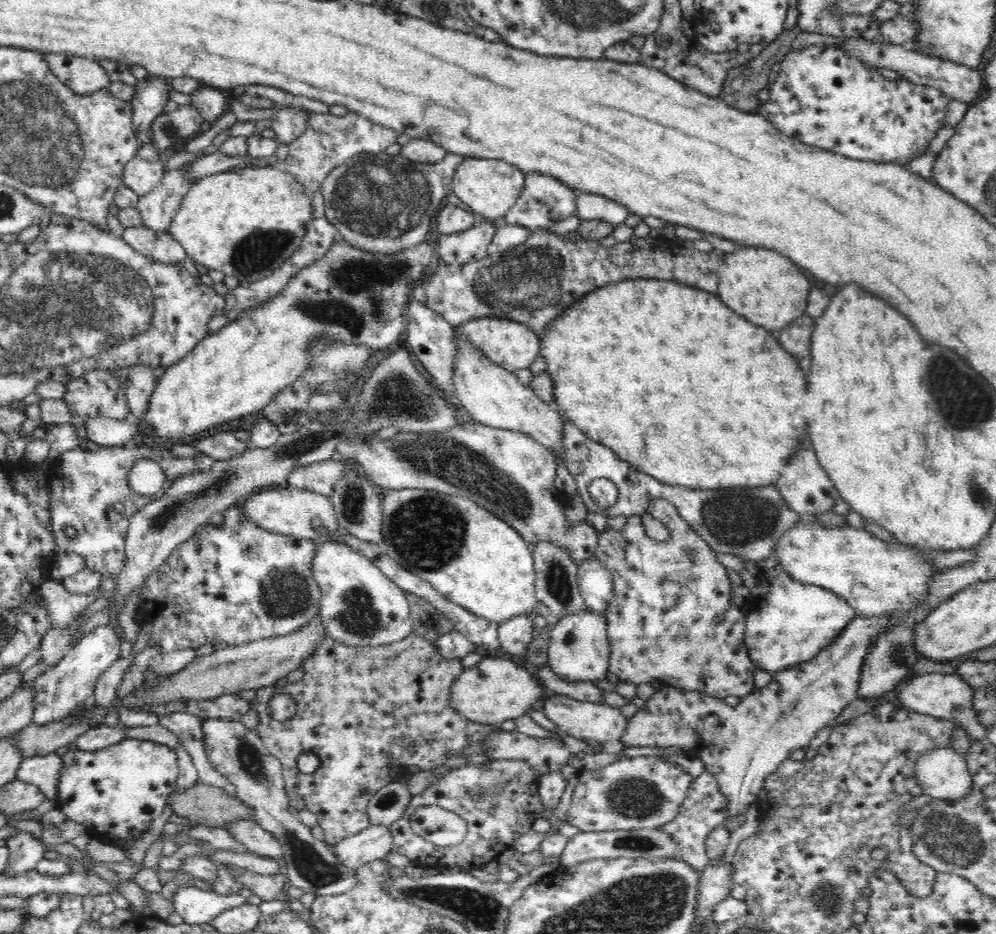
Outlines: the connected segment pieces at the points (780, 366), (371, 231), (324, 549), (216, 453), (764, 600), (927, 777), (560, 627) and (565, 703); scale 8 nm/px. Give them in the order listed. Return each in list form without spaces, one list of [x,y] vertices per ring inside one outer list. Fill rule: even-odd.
[[[652,278],[622,280],[618,284],[606,284],[598,290],[589,292],[584,299],[574,302],[570,308],[566,308],[540,337],[521,322],[492,317],[468,320],[458,325],[456,329],[468,335],[468,339],[478,345],[486,353],[488,359],[511,371],[530,368],[530,365],[534,364],[534,358],[539,354],[544,355],[548,361],[546,371],[554,379],[553,404],[557,406],[557,410],[564,411],[566,417],[574,421],[574,425],[578,426],[588,439],[610,448],[621,460],[666,485],[678,485],[688,489],[716,489],[720,486],[772,486],[780,480],[782,466],[786,466],[792,454],[800,448],[800,444],[804,444],[804,438],[808,432],[808,422],[804,416],[800,416],[800,424],[802,424],[800,428],[794,426],[794,420],[792,420],[792,414],[800,412],[796,402],[802,400],[802,406],[804,406],[804,400],[808,398],[808,380],[806,380],[806,372],[798,364],[798,358],[786,352],[782,344],[766,328],[750,324],[748,320],[744,320],[742,316],[726,308],[726,304],[722,304],[722,300],[718,300],[714,294],[688,288],[677,281]]]
[[[358,153],[332,170],[322,184],[327,220],[336,225],[348,243],[375,254],[398,254],[426,241],[430,218],[450,194],[451,178],[464,156],[447,154],[442,162],[418,164],[400,153],[394,156]]]
[[[335,539],[320,543],[313,565],[314,579],[322,589],[319,620],[325,634],[332,640],[352,647],[386,647],[409,638],[414,632],[414,623],[411,617],[411,606],[404,592],[394,581],[388,580],[382,571],[366,557],[352,550],[345,544],[339,544]]]
[[[228,431],[206,438],[197,438],[192,445],[196,451],[212,457],[215,461],[237,458],[252,448],[248,443],[240,442],[233,433]]]
[[[776,562],[770,570],[762,570],[750,596],[740,608],[745,613],[743,643],[747,655],[757,668],[774,676],[796,664],[812,660],[825,649],[856,614],[847,603],[825,588],[808,587],[792,580]]]
[[[940,748],[920,756],[916,773],[924,785],[924,794],[939,800],[966,800],[974,788],[966,759],[953,748]]]
[[[582,610],[580,614],[570,614],[560,618],[552,628],[547,667],[551,672],[569,682],[596,682],[608,676],[609,656],[611,648],[607,637],[607,624],[604,614],[592,614],[589,610]]]
[[[554,694],[544,698],[539,709],[556,724],[558,732],[566,732],[568,736],[574,736],[582,741],[595,740],[602,744],[611,740],[619,740],[625,729],[628,716],[628,710],[618,709],[608,706],[608,704],[576,700],[566,694],[564,696],[563,694]]]

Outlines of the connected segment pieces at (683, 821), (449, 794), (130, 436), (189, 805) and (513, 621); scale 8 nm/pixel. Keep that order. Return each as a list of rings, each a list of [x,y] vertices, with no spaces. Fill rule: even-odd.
[[[704,772],[690,783],[686,798],[680,805],[678,814],[659,829],[675,842],[679,858],[701,872],[709,863],[705,843],[707,834],[716,825],[724,823],[726,817],[725,798],[719,791],[717,780],[711,774]]]
[[[498,759],[496,764],[489,764],[487,773],[481,773],[480,768],[458,766],[441,770],[440,780],[430,784],[421,794],[413,794],[406,803],[401,817],[392,823],[390,831],[391,850],[403,854],[409,862],[436,870],[445,870],[452,866],[481,867],[490,864],[510,847],[514,841],[530,832],[532,824],[540,818],[550,820],[556,806],[546,805],[540,797],[538,786],[540,782],[540,767],[532,765],[528,759]],[[418,805],[438,805],[446,810],[466,818],[467,834],[460,844],[440,847],[420,838],[411,831],[409,816]]]
[[[90,418],[86,420],[86,439],[102,447],[123,447],[136,439],[138,421]]]
[[[198,781],[168,793],[165,806],[169,806],[176,816],[212,827],[223,828],[234,819],[251,818],[248,807],[236,796],[230,796],[222,787]]]
[[[526,613],[499,623],[498,650],[504,656],[518,656],[522,662],[528,662],[528,646],[533,641],[535,631],[534,624]]]

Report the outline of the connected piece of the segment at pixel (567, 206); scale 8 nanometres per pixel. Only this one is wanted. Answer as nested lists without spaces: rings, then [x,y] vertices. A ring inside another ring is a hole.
[[[532,172],[525,173],[525,175],[525,187],[521,190],[512,208],[506,212],[503,223],[520,225],[534,232],[540,228],[550,228],[553,224],[574,216],[576,191],[550,176]]]

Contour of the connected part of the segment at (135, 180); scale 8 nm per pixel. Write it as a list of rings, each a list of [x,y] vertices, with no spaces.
[[[148,132],[138,134],[139,147],[130,160],[123,164],[123,184],[138,196],[153,190],[165,175],[164,156],[157,151]]]

